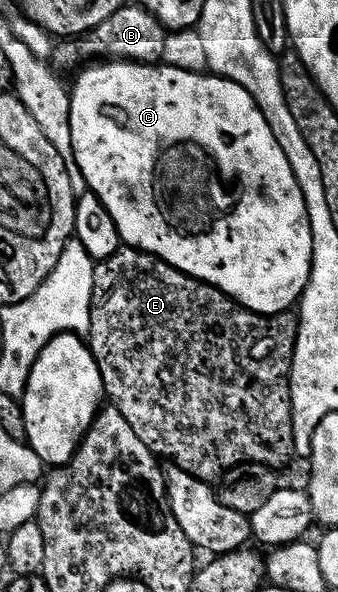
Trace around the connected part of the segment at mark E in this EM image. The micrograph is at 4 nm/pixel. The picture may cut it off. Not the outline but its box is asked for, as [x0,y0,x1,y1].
[87,247,298,483]

